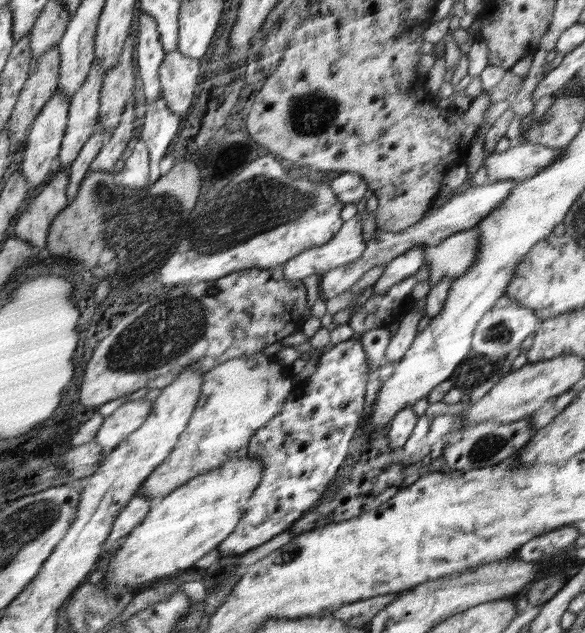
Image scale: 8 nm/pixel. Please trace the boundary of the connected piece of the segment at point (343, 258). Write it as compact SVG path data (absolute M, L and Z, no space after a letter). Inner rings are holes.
M355 215L344 222L335 238L321 246L307 249L284 263L283 279L302 281L311 275L322 276L327 271L359 259L366 248L362 231L362 221L359 215Z

